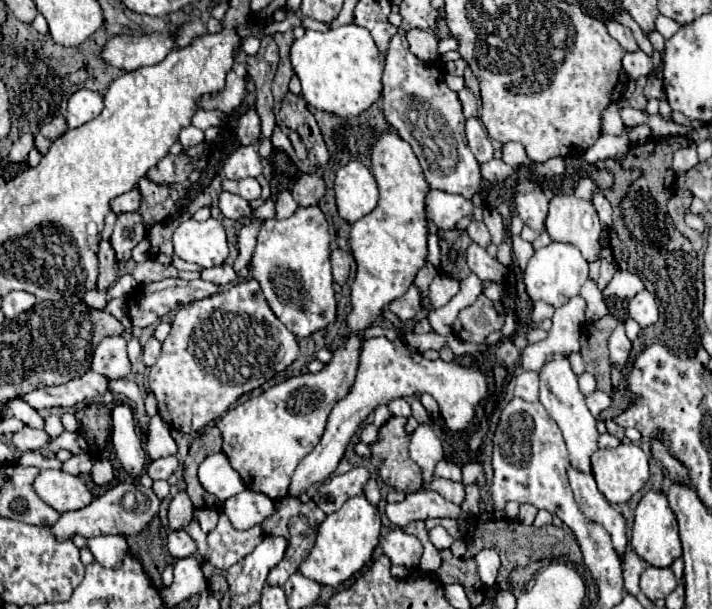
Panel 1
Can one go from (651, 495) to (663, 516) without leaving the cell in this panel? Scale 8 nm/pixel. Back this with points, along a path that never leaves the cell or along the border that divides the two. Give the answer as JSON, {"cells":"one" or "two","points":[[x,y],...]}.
{"cells":"one","points":[[660,506]]}

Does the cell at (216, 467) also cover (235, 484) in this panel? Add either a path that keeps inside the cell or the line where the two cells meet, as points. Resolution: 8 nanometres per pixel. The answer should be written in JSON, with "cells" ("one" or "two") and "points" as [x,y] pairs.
{"cells":"one","points":[[226,477]]}

